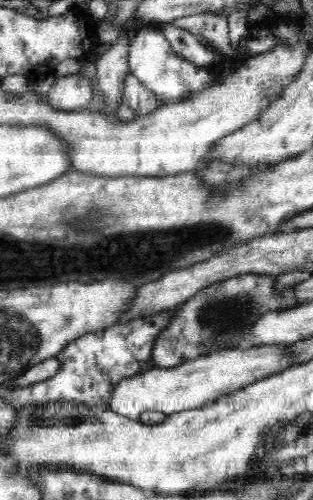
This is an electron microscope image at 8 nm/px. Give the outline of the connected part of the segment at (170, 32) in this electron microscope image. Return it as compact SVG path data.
M160 23L159 29L164 33L177 56L198 67L214 62L218 51L208 48L208 45L204 44L199 37L185 29L172 26L172 23Z

